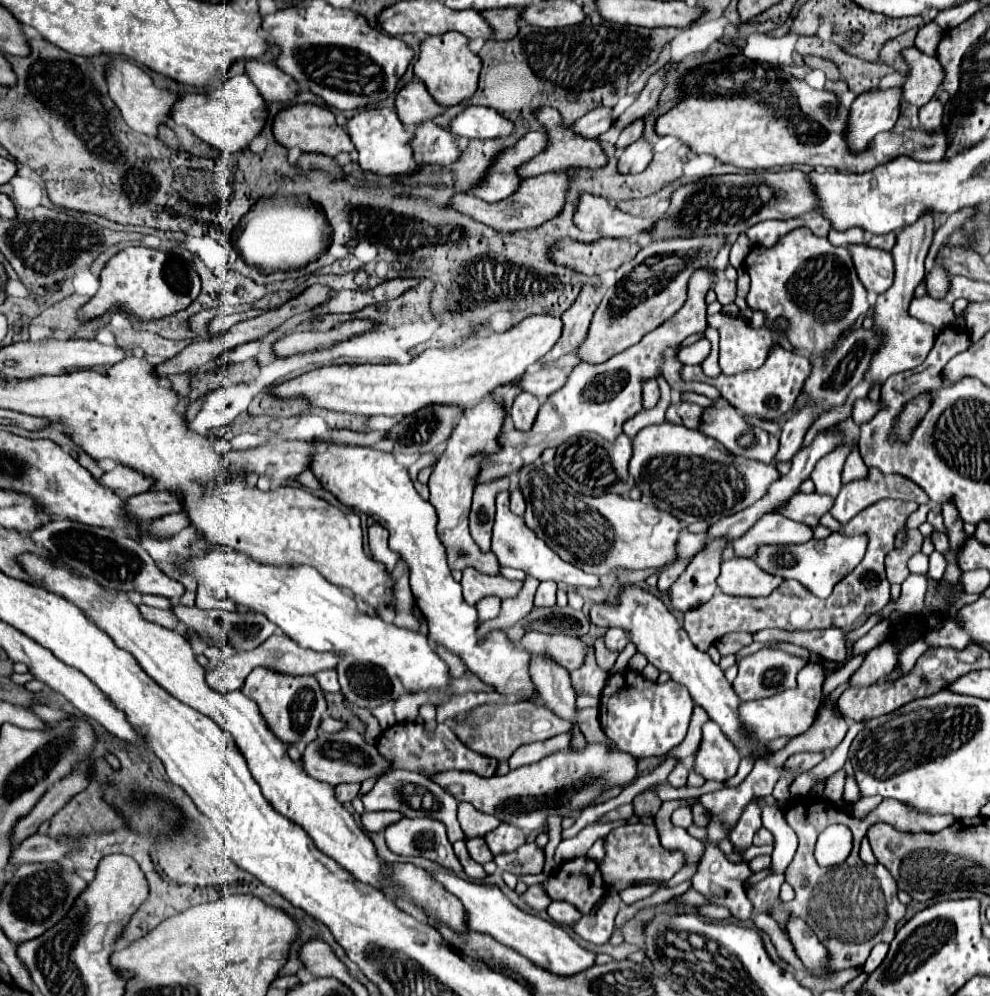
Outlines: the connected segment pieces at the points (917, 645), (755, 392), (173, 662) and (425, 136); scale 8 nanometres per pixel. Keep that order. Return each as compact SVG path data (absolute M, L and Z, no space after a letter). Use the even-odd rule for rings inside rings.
M918 640L913 644L905 647L899 656L899 670L902 675L907 674L915 665L917 657L927 651L929 645L925 641Z
M777 347L777 349L773 349L773 353L769 353L769 361L765 361L765 365L761 365L761 369L753 369L749 373L719 375L719 377L711 379L707 375L703 375L701 367L683 367L681 377L685 381L703 381L703 383L715 385L721 391L721 395L745 415L767 419L767 421L777 421L793 409L795 399L797 399L805 379L809 377L809 371L811 371L809 359L795 355L793 351L787 351L783 347Z
M33 553L21 555L19 561L25 569L29 569L31 577L37 577L43 589L53 591L65 597L67 601L75 603L77 607L81 607L85 615L91 621L97 621L97 625L103 631L107 631L107 635L113 637L113 641L121 649L127 649L129 653L133 653L133 657L139 661L143 671L151 679L155 679L169 695L193 707L195 711L201 711L203 715L211 717L225 733L229 733L237 749L245 757L249 771L253 779L259 783L265 799L273 805L277 813L301 825L321 853L337 861L345 871L349 871L361 883L377 887L379 891L383 891L389 885L391 871L387 863L377 855L373 841L355 823L353 815L335 799L335 787L315 781L299 765L295 765L289 759L287 747L265 727L265 721L257 705L249 697L245 697L241 691L221 695L209 689L209 685L205 683L205 669L197 663L195 651L191 649L189 641L181 637L181 633L173 629L165 629L157 623L145 621L139 613L139 607L129 599L127 593L105 591L101 585L89 581L87 577L75 577L73 573L69 573L67 565L63 563L49 565L49 561Z
M435 123L417 125L411 147L415 151L415 159L425 165L445 167L461 157L461 149L453 141L453 135Z

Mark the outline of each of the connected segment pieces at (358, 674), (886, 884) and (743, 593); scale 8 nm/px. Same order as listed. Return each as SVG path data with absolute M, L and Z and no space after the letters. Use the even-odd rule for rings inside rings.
M209 549L203 557L185 559L179 569L191 573L199 583L211 589L215 597L231 597L237 605L265 615L287 637L297 641L297 645L339 655L343 661L337 663L335 671L339 675L341 693L345 701L357 707L371 711L407 693L429 689L447 691L451 685L445 661L429 647L425 635L387 623L379 615L369 615L357 607L351 595L325 581L313 567L261 565L237 551L221 553Z
M803 797L795 801L785 811L785 819L799 837L799 849L785 871L785 881L791 883L791 887L795 889L795 899L777 905L773 909L773 919L781 927L789 915L801 917L815 931L819 941L827 947L831 965L833 969L839 971L847 967L863 967L871 949L877 943L891 943L897 931L897 923L905 917L905 909L907 909L897 899L899 887L897 881L893 881L891 873L883 865L865 865L859 859L859 845L861 839L867 835L869 827L877 823L888 823L899 831L937 833L953 825L955 821L951 813L941 813L941 815L917 813L917 809L909 809L909 805L901 805L901 801L889 801L889 799L883 799L881 805L867 815L867 819L859 821L851 817L847 811L835 809L831 803L825 803L817 797ZM833 823L843 823L853 831L853 851L843 865L823 869L815 863L813 849L819 833Z
M747 557L725 559L721 565L719 589L731 597L767 597L781 583L781 577L761 571L755 561Z

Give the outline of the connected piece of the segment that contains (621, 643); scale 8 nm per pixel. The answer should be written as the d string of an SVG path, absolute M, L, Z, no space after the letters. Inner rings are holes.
M611 627L605 635L605 643L609 649L615 649L615 651L623 651L625 645L629 643L629 633L625 633L625 629L617 629L617 627Z

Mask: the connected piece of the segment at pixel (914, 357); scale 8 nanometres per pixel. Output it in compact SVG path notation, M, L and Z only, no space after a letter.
M925 215L921 217L917 223L905 227L899 237L897 237L897 243L891 251L893 259L895 259L895 283L891 289L887 289L885 293L879 295L877 299L877 305L873 307L873 317L875 317L875 323L877 327L887 335L887 341L885 345L879 349L879 353L873 357L871 361L871 369L867 371L865 379L851 391L847 403L841 407L841 409L831 409L835 417L839 417L839 421L843 421L845 417L851 415L851 405L855 399L859 397L865 397L869 393L869 387L873 383L883 383L887 377L891 377L893 373L903 373L903 371L909 371L909 369L915 369L919 367L925 357L929 355L933 343L935 343L935 337L937 337L937 331L933 325L929 323L923 323L923 321L917 321L913 319L909 313L907 313L907 307L913 299L913 289L921 283L923 279L923 261L927 257L927 251L931 247L931 241L933 241L933 233L935 233L935 227L933 227L933 217L931 215Z

